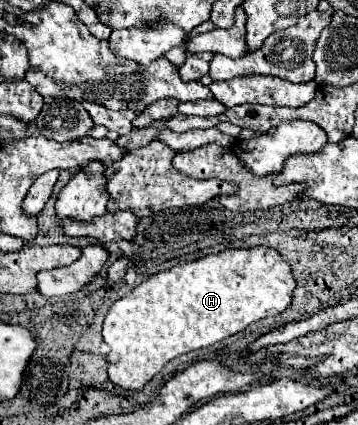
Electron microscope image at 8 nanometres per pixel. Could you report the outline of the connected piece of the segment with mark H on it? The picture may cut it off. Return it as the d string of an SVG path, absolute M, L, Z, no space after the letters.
M265 246L209 254L205 258L183 262L165 272L153 274L127 296L119 298L105 316L103 340L111 348L107 354L111 382L125 390L141 390L169 360L237 334L255 320L283 312L291 304L293 288L295 280L289 264L281 260L277 250Z

